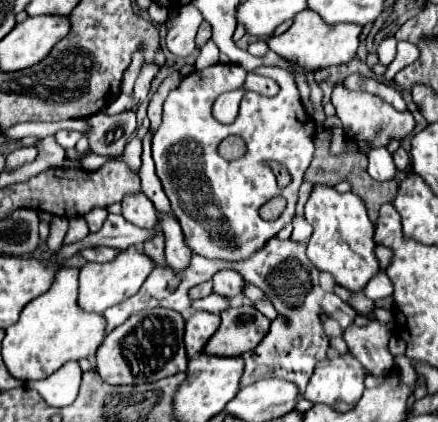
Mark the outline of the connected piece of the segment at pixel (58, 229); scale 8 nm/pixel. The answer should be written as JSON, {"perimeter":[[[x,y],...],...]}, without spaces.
{"perimeter":[[[53,217],[51,225],[49,225],[49,237],[47,237],[47,245],[51,251],[59,251],[65,233],[67,233],[67,219],[65,217]]]}

